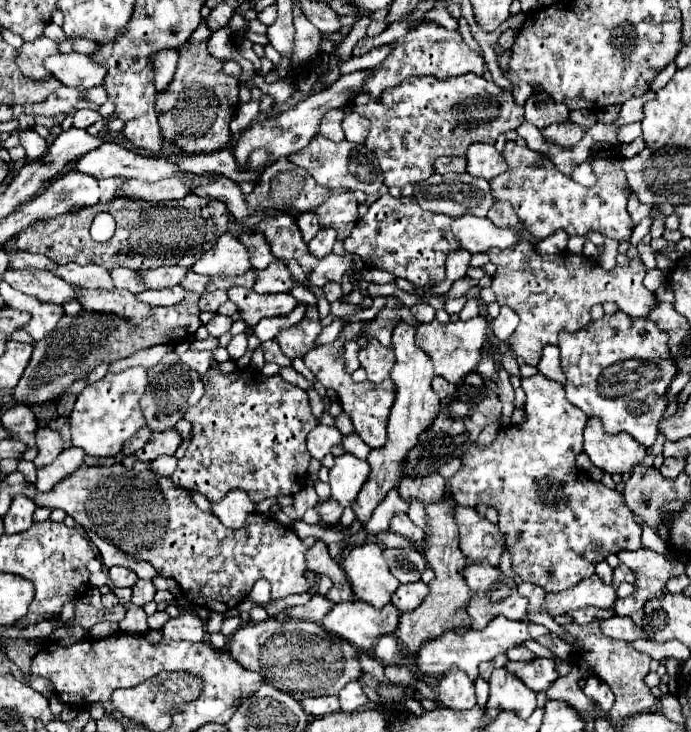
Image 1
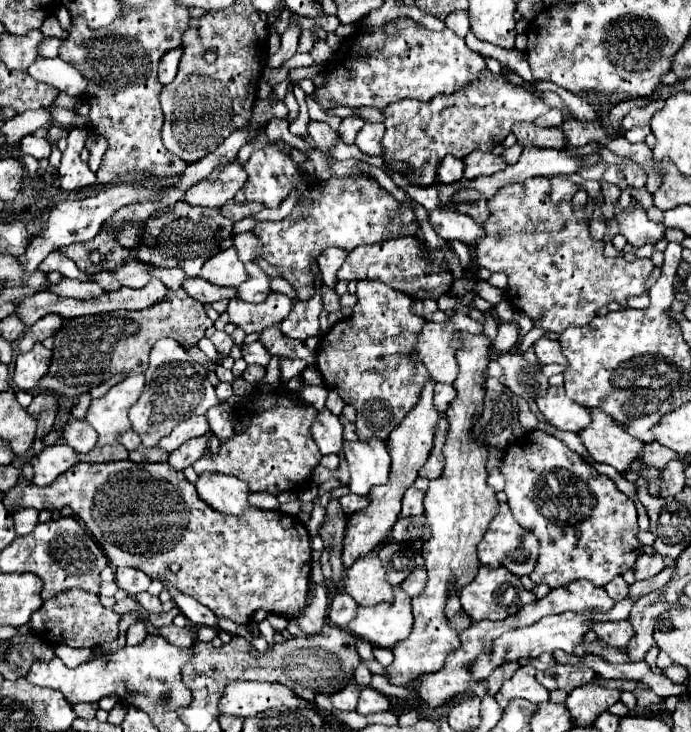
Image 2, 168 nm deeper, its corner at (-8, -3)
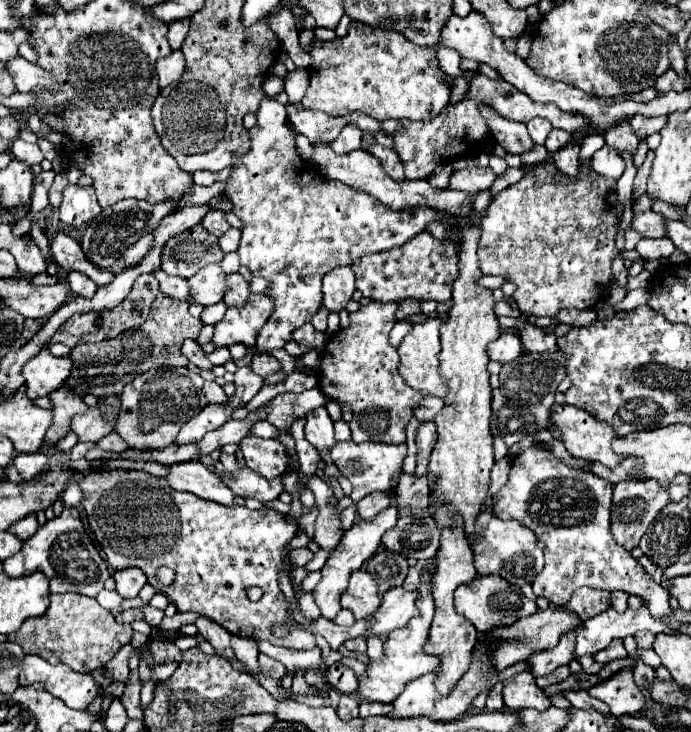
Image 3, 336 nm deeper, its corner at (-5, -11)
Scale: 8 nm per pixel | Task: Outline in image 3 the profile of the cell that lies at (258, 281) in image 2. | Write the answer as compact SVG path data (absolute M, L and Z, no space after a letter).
M239 273L227 275L227 291L223 297L225 305L243 307L243 303L247 303L247 299L249 299L249 283Z

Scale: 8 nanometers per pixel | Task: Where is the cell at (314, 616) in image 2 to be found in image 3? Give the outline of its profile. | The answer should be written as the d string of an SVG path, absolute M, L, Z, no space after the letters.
M257 641L257 647L259 647L261 653L281 661L291 677L295 677L297 671L305 673L310 667L317 668L321 664L321 650L318 646L307 651L295 651L285 649L285 647L277 647L277 645L269 643L269 641Z

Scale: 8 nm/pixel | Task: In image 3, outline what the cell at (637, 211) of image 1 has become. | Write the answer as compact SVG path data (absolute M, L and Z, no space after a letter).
M625 117L621 123L615 123L611 129L607 129L605 131L605 141L615 151L625 151L627 149L631 153L635 153L635 149L639 145L639 137L635 135L635 131L631 131L629 117Z

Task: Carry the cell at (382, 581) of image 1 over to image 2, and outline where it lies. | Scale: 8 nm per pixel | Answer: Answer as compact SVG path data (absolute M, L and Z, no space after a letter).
M364 555L346 569L344 591L358 605L394 601L392 585L386 581L386 569L376 555Z

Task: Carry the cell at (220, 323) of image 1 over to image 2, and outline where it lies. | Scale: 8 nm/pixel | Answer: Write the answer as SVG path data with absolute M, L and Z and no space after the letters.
M216 327L206 329L206 337L214 343L216 351L218 351L218 353L222 353L222 355L228 355L228 353L230 353L230 347L234 345L232 337L230 337L226 331L218 331Z

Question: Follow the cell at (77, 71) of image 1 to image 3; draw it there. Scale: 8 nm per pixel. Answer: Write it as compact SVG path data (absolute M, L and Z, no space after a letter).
M13 57L5 65L15 81L17 91L21 91L21 93L29 93L35 87L45 87L51 91L57 91L57 87L59 87L55 83L55 77L49 71L43 71L39 65L29 63L23 57Z

